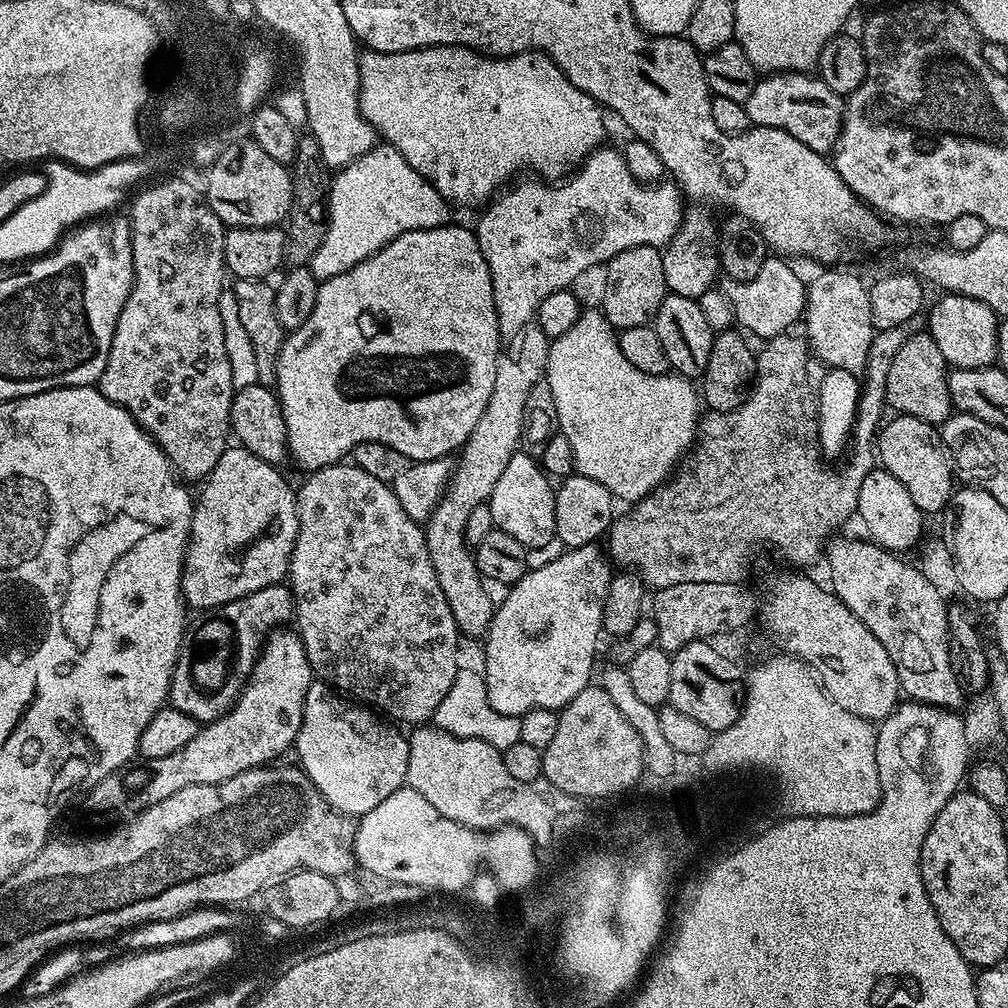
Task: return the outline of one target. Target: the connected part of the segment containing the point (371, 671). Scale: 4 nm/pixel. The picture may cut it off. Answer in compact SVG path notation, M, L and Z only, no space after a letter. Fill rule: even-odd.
M337 462L327 464L325 468L309 471L301 488L295 489L296 509L298 510L298 534L294 542L292 557L288 563L287 583L292 589L294 601L294 624L304 649L306 658L310 662L313 673L325 684L331 685L337 693L343 694L362 705L367 705L377 713L391 718L393 721L401 720L404 724L420 726L431 721L442 698L450 690L458 669L456 663L456 647L462 641L462 633L454 622L454 614L450 610L450 602L446 602L446 594L442 594L442 586L438 582L438 574L434 574L434 562L430 562L430 554L426 546L424 528L406 510L402 510L402 502L394 494L391 483L379 480L366 474L351 462Z

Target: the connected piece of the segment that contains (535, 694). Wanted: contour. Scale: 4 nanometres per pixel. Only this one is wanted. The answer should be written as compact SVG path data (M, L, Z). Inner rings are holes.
M587 544L581 548L569 548L561 551L561 556L556 556L553 560L548 560L545 564L533 567L518 583L511 585L507 589L508 597L504 601L499 601L498 607L492 614L492 625L488 627L484 644L484 666L482 665L482 673L484 676L486 690L489 691L490 706L500 714L514 715L520 717L535 708L554 708L562 709L578 695L582 689L589 687L591 678L594 676L594 668L592 672L592 663L596 660L596 643L602 637L602 610L606 602L606 590L610 586L614 572L610 567L609 561L606 559L603 551L599 552L596 544Z

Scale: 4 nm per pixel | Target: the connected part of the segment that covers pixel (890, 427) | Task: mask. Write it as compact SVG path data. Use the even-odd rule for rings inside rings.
M899 414L891 418L893 420L889 424L887 421L878 433L879 463L890 474L894 474L894 478L898 478L902 486L906 486L914 506L918 506L920 512L943 513L954 491L954 469L944 440L933 425L918 418Z

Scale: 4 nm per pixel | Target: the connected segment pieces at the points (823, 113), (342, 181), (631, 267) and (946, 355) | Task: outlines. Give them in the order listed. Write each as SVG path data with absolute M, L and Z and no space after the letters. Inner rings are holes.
M774 72L757 79L754 94L743 105L751 118L753 125L758 128L777 128L786 130L798 142L810 146L810 150L821 154L828 154L836 147L836 139L840 136L840 127L844 121L845 101L826 82L820 80L819 75L808 72Z
M377 143L366 154L339 169L331 177L326 205L328 233L311 262L312 273L323 282L358 266L394 238L423 228L442 228L449 223L450 205L438 190L398 150Z
M634 246L630 250L622 250L622 254L608 261L606 271L602 311L608 323L616 330L651 325L656 319L656 311L662 306L665 296L669 295L661 249Z
M955 294L941 295L941 300L926 316L926 330L938 342L942 358L952 368L987 368L997 363L998 317L980 300Z

